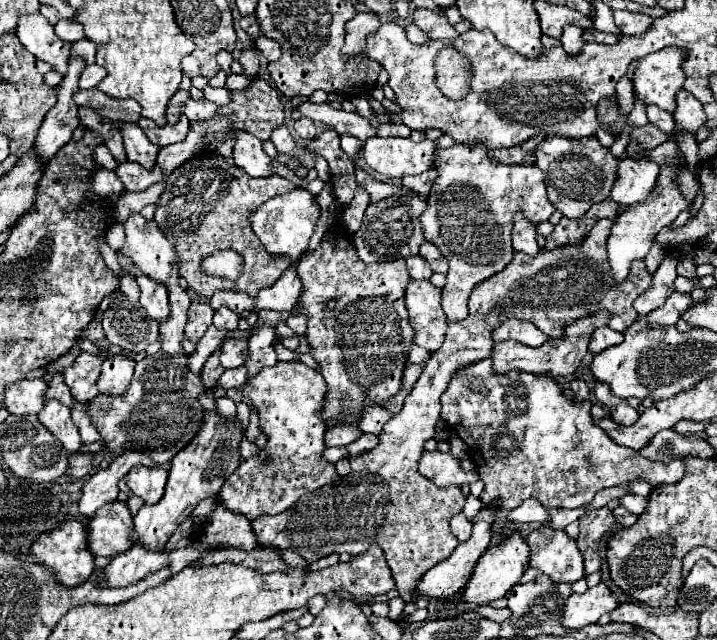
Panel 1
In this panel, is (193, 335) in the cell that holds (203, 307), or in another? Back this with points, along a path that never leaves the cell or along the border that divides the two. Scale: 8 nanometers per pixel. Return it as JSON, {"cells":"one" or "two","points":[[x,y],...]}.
{"cells":"one","points":[[191,333]]}

